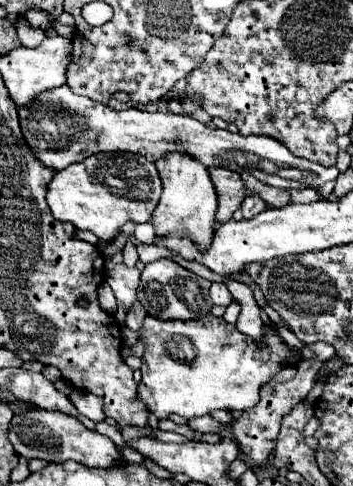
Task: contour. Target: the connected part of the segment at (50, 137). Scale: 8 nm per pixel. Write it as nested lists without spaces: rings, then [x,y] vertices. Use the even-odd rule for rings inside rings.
[[[67,85],[53,87],[53,91],[45,91],[33,107],[19,107],[21,131],[35,151],[37,159],[53,169],[65,169],[71,163],[81,163],[89,155],[105,153],[105,151],[129,151],[147,157],[151,163],[173,153],[185,151],[193,155],[193,159],[201,161],[205,167],[225,167],[237,173],[251,173],[261,183],[279,189],[317,189],[327,181],[337,179],[337,167],[323,167],[319,163],[295,157],[289,149],[277,143],[271,137],[243,137],[239,133],[229,133],[225,129],[213,129],[189,115],[173,115],[173,113],[147,113],[139,109],[113,111],[111,107],[97,103],[89,97],[75,95]],[[287,169],[299,169],[301,179],[285,177]]]

